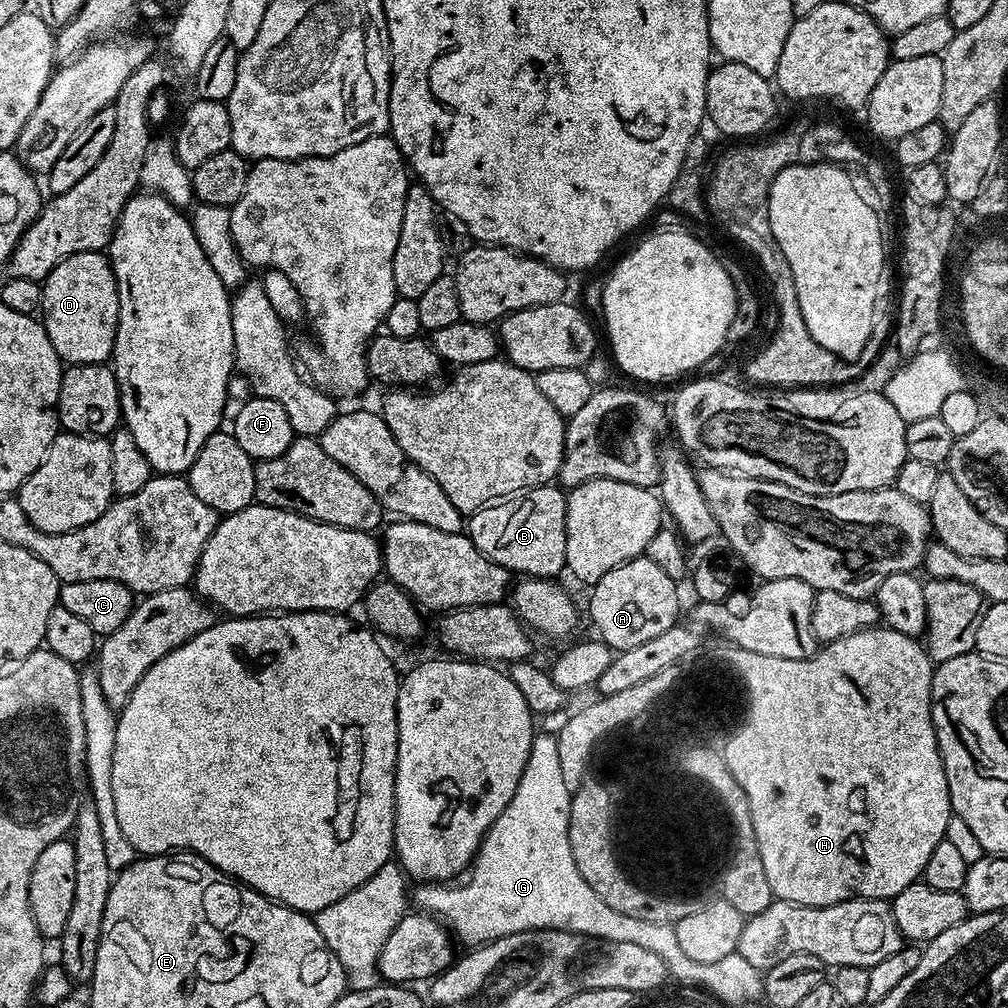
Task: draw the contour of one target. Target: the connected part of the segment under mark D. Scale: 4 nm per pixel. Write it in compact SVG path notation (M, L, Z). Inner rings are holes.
M83 252L74 254L42 281L44 303L42 305L42 323L54 350L65 365L69 364L103 364L112 355L112 347L116 345L116 327L118 326L118 290L116 275L112 273L112 263L104 252Z

